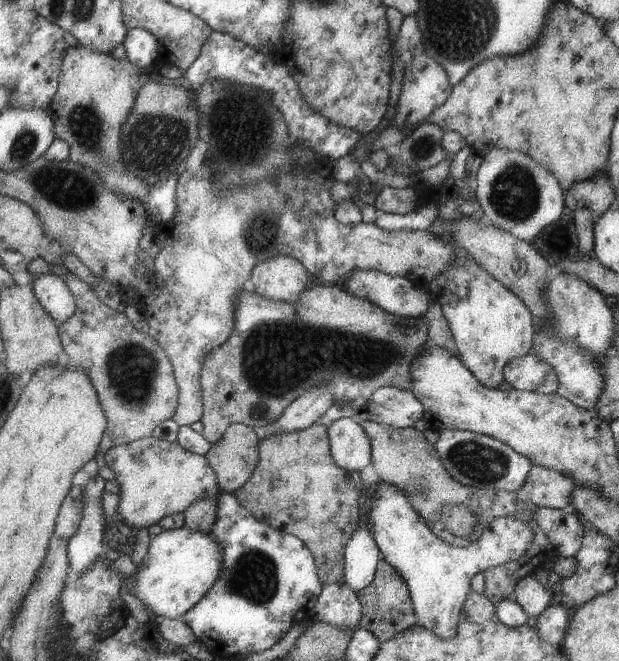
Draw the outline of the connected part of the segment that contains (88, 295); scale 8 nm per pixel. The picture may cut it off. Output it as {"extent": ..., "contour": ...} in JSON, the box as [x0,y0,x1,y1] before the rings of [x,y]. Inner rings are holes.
{"extent":[58,273,178,482],"contour":[[[65,273],[62,276],[62,279],[66,282],[70,292],[74,295],[74,303],[75,303],[75,312],[71,315],[67,320],[64,320],[62,323],[58,323],[58,333],[59,338],[62,343],[62,367],[71,369],[72,371],[84,371],[87,375],[87,378],[91,381],[91,384],[94,385],[95,392],[98,395],[99,404],[102,407],[102,411],[106,415],[106,430],[102,434],[102,439],[99,441],[97,454],[95,454],[94,459],[98,466],[98,475],[106,482],[107,480],[113,480],[115,473],[106,465],[105,454],[107,450],[115,445],[120,445],[123,443],[131,443],[134,440],[143,438],[143,437],[151,437],[152,430],[165,419],[171,419],[174,415],[174,411],[177,408],[178,404],[178,385],[177,381],[174,379],[174,371],[173,365],[170,363],[169,357],[166,353],[163,352],[162,345],[158,344],[154,338],[149,335],[145,336],[143,332],[137,332],[131,324],[129,324],[129,318],[125,318],[124,314],[121,314],[119,311],[113,312],[111,308],[107,306],[103,306],[101,302],[97,302],[97,298],[95,298],[95,294],[93,290],[89,288],[88,284],[85,284],[82,280],[79,280],[73,274]]]}

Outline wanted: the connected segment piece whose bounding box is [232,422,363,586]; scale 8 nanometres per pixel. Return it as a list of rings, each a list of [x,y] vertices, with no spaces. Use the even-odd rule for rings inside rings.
[[[318,422],[290,433],[274,433],[258,441],[258,460],[250,477],[232,495],[251,516],[279,529],[281,533],[291,532],[303,541],[313,553],[314,563],[321,583],[343,583],[342,566],[345,546],[350,542],[359,525],[359,494],[363,484],[359,472],[339,469],[330,455],[329,436],[326,427]]]

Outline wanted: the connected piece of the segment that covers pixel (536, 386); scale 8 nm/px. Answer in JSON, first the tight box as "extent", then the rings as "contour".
{"extent":[502,352,558,393],"contour":[[[528,352],[510,358],[502,368],[502,377],[513,389],[535,391],[536,393],[553,393],[558,388],[557,374],[539,356],[531,356]]]}

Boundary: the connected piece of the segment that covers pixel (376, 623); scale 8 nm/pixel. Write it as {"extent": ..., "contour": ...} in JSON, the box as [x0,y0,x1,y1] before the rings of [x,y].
{"extent":[358,558,417,643],"contour":[[[383,558],[377,561],[375,580],[372,580],[363,590],[359,590],[359,600],[363,600],[363,617],[358,620],[359,626],[371,631],[380,643],[417,624],[406,581]]]}

